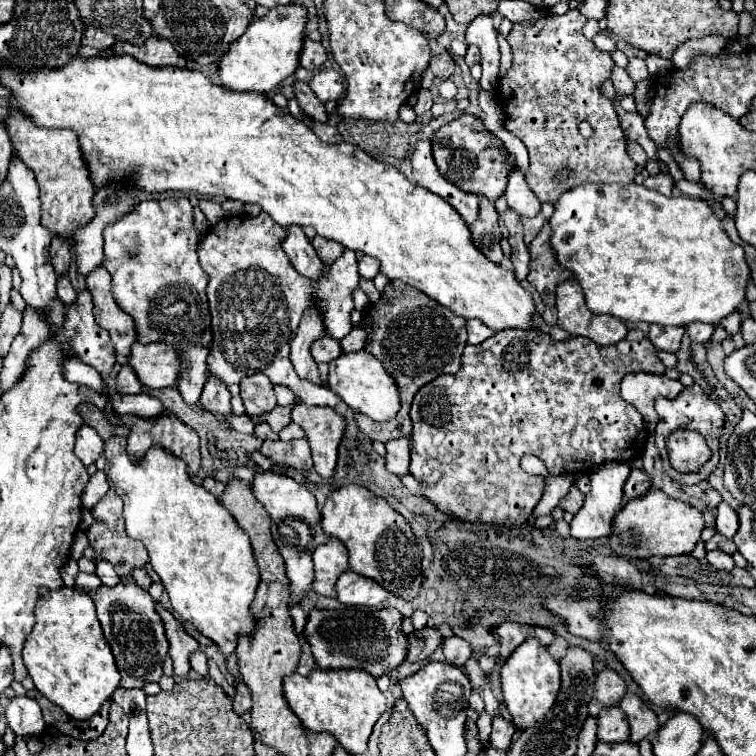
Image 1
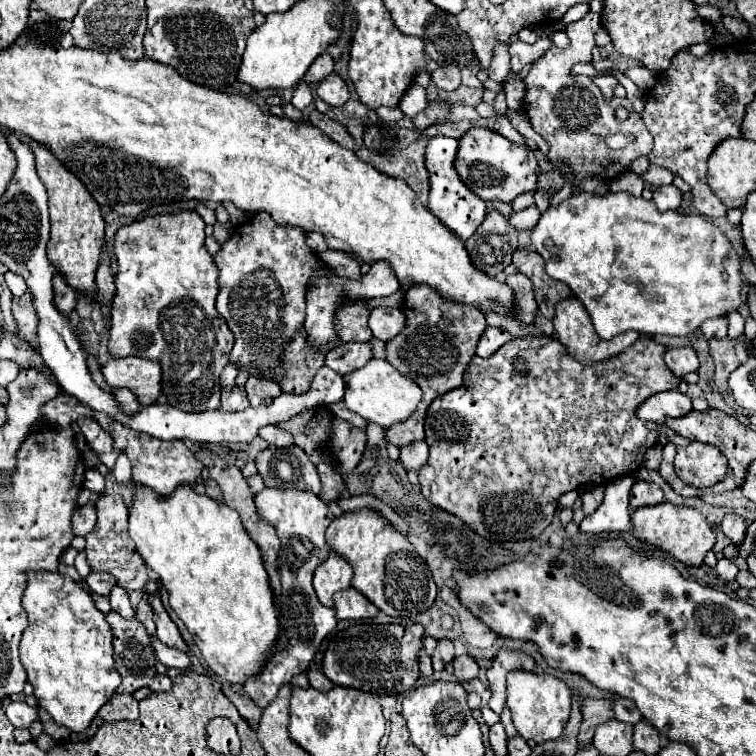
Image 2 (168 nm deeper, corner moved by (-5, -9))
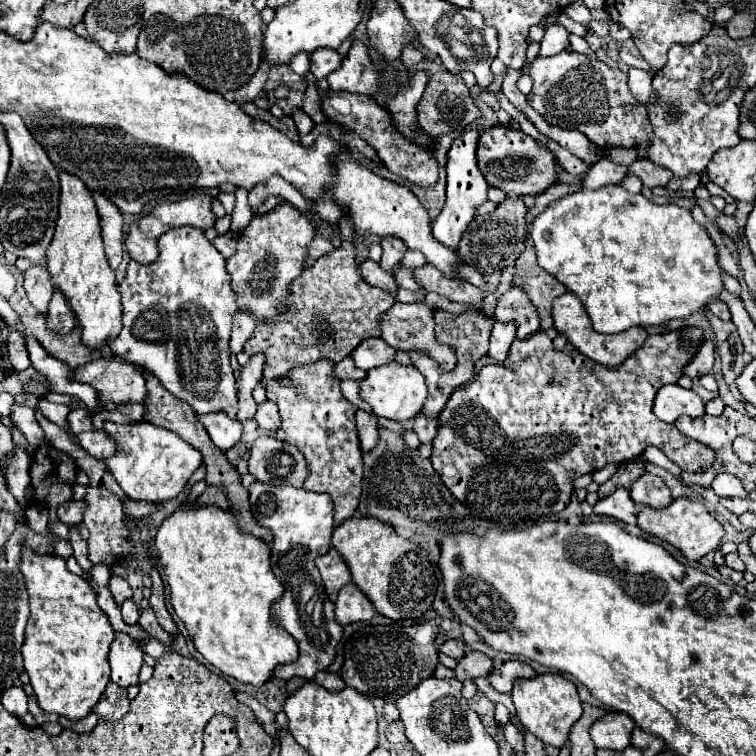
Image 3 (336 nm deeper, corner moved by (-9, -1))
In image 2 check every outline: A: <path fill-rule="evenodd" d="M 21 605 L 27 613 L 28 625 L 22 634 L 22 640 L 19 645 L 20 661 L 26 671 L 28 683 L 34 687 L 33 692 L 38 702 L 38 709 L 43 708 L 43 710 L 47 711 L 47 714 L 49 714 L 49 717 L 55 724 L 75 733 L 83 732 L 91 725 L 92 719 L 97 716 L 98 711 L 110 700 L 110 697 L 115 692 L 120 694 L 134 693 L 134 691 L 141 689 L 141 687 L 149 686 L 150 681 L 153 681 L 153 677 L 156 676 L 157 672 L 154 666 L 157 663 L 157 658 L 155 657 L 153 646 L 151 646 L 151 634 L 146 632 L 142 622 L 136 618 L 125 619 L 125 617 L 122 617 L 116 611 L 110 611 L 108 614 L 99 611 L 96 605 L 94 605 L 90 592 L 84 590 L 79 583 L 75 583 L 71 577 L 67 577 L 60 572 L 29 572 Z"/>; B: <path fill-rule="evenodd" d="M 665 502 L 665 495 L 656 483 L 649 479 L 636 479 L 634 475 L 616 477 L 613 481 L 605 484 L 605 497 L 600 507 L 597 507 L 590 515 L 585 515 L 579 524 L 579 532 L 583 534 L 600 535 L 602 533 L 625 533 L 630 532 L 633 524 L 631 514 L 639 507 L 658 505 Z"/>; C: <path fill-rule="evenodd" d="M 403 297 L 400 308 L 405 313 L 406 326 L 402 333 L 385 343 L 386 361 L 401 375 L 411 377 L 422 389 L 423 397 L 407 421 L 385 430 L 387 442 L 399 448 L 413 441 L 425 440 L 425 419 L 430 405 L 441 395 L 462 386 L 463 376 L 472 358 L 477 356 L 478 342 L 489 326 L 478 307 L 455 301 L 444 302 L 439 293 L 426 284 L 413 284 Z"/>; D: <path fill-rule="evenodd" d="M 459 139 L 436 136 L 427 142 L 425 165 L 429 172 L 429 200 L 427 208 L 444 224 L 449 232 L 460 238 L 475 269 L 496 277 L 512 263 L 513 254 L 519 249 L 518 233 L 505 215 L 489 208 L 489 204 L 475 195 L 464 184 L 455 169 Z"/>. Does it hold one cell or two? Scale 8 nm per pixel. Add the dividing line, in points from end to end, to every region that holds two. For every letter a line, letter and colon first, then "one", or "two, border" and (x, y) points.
A: two, border (106, 614), (105, 621), (112, 631), (113, 668), (120, 678), (116, 691)
B: two, border (636, 479), (628, 493), (628, 508), (631, 513)
C: one
D: two, border (488, 207), (481, 223), (463, 242)

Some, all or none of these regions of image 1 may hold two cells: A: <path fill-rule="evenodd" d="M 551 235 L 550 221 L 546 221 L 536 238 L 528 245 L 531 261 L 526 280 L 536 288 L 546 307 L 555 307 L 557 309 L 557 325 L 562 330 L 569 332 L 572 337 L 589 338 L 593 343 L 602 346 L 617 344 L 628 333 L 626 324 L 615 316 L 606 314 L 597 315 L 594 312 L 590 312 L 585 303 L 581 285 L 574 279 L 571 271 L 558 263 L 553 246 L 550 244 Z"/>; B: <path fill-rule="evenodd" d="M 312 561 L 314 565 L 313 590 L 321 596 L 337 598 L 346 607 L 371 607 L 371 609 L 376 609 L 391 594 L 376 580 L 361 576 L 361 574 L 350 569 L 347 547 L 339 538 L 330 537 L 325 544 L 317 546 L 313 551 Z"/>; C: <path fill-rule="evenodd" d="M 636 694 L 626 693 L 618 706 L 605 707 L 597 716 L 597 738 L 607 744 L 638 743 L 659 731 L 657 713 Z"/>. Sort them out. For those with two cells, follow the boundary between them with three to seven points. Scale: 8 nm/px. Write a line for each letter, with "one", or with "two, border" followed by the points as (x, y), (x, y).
A: two, border (572, 277), (565, 279), (555, 288), (555, 306)
B: two, border (350, 569), (346, 569), (336, 579), (336, 597)
C: two, border (617, 707), (626, 716), (630, 740)

